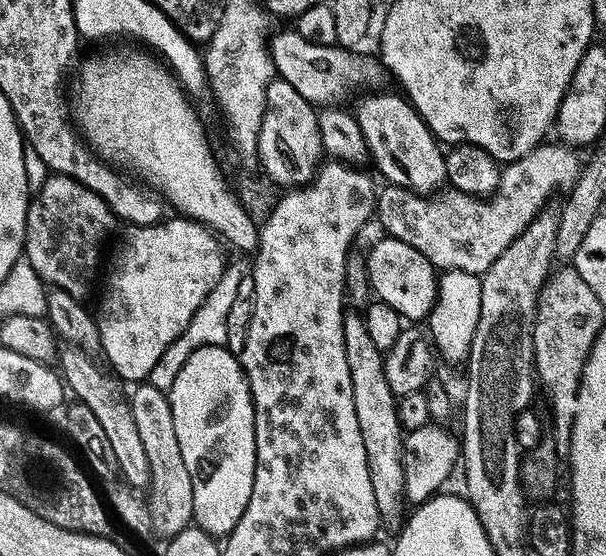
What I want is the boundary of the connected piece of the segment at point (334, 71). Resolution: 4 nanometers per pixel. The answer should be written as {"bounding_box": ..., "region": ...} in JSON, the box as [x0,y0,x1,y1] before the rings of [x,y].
{"bounding_box":[268,29,384,105],"region":[[[297,29],[290,31],[275,30],[269,36],[268,46],[270,59],[274,62],[277,78],[288,81],[300,97],[315,105],[342,105],[345,99],[353,93],[354,87],[374,89],[378,78],[384,75],[384,67],[377,58],[370,55],[356,55],[353,50],[337,45],[325,47],[316,45],[304,37],[300,37]]]}

